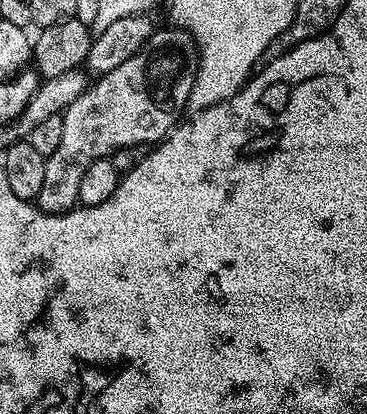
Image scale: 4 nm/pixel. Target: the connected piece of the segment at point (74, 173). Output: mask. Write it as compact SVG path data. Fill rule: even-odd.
M158 29L154 32L138 54L123 60L119 68L100 75L61 114L63 140L60 141L59 148L55 148L55 152L51 152L51 156L45 160L43 188L39 188L39 196L35 200L36 206L45 214L66 214L78 205L79 183L83 181L83 172L87 172L87 168L91 168L95 160L109 158L124 146L156 144L162 138L169 137L169 131L178 125L182 117L181 109L183 111L186 109L189 93L193 87L195 47L193 39L185 30L168 29Z

